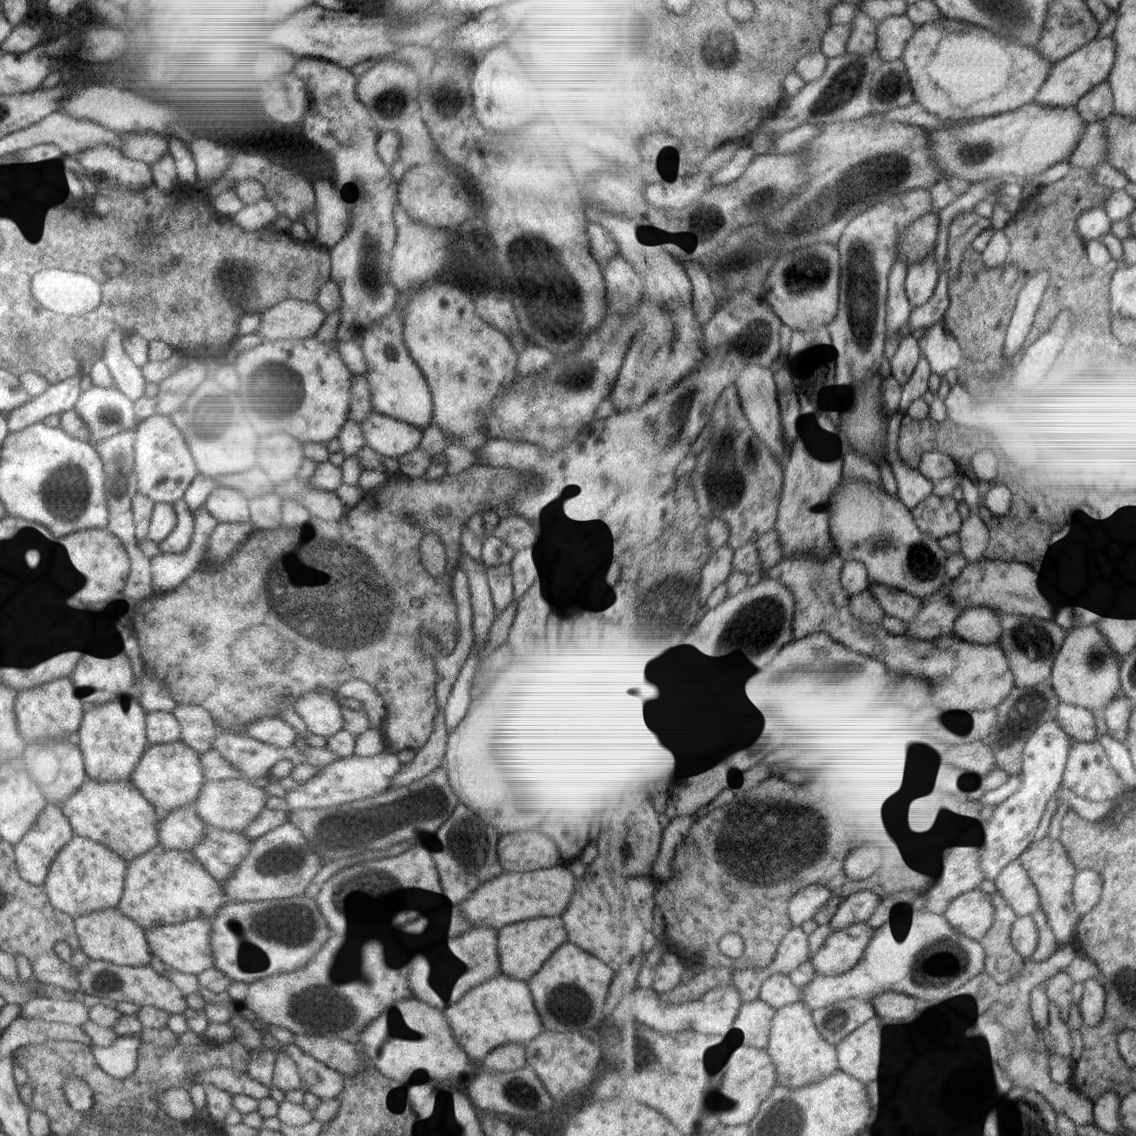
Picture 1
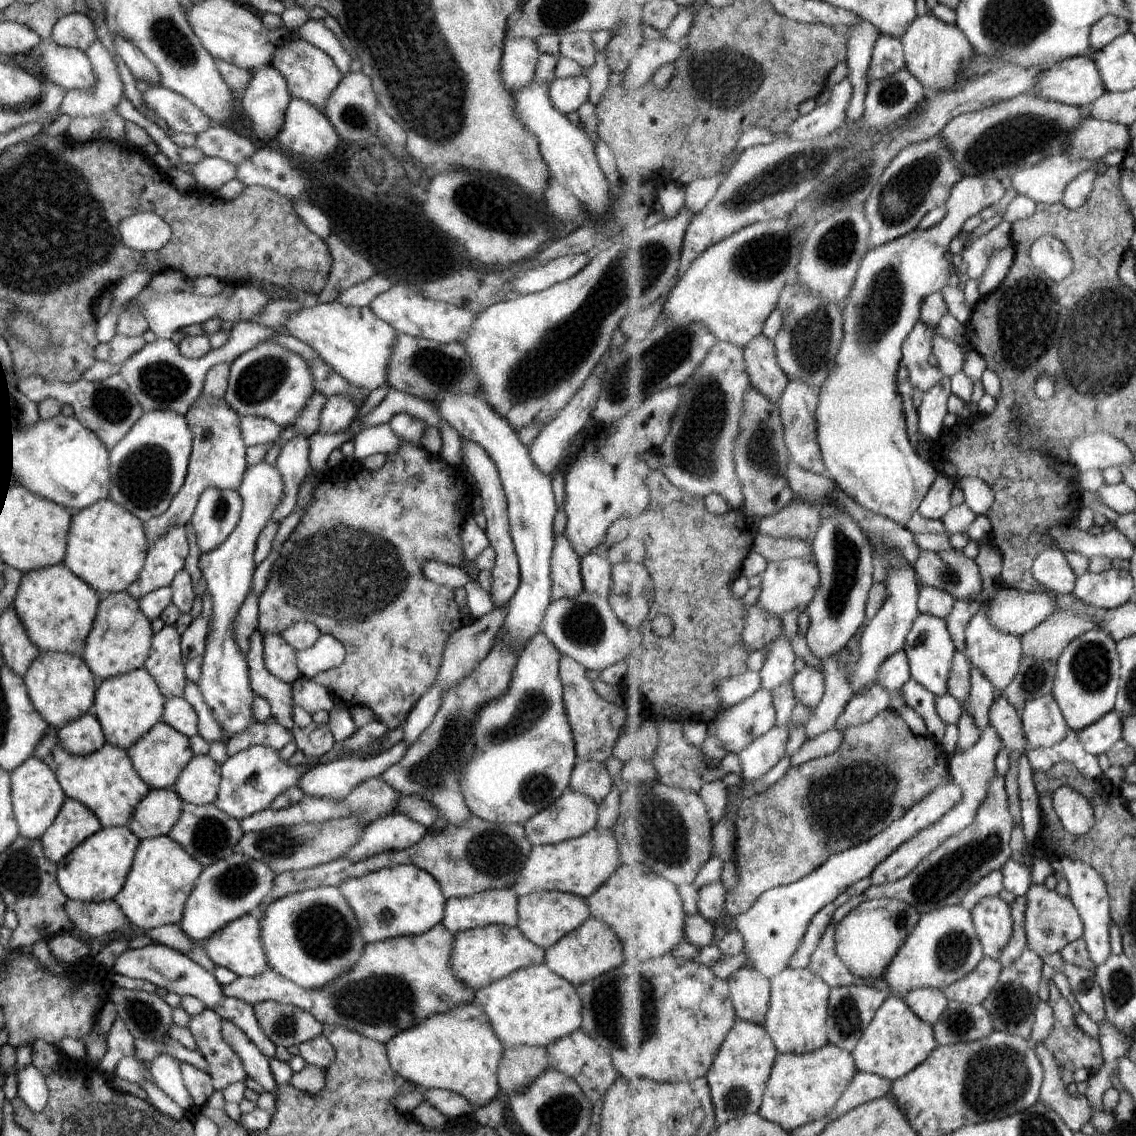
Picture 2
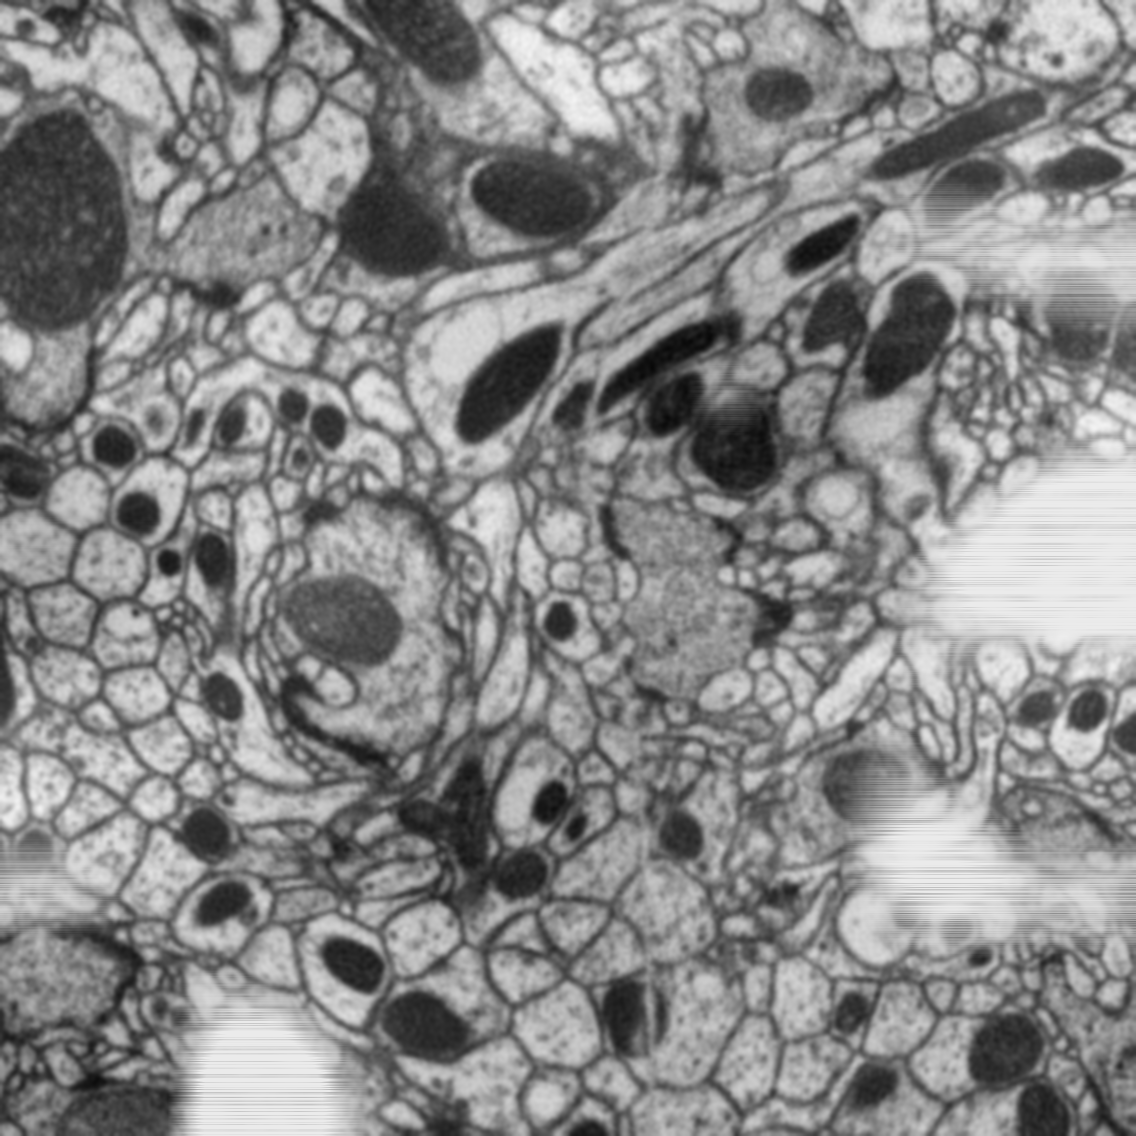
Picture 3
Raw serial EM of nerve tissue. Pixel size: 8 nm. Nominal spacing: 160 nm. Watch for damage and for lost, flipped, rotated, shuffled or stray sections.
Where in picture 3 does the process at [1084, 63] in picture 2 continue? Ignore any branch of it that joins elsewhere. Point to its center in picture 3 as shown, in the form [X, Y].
[1128, 128]

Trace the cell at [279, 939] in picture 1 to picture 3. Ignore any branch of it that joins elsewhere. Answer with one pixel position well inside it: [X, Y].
[344, 962]

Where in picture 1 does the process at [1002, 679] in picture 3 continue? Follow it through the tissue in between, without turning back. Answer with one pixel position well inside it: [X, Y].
[970, 678]

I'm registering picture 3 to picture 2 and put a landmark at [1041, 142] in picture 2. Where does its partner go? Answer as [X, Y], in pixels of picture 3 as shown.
[1069, 179]

